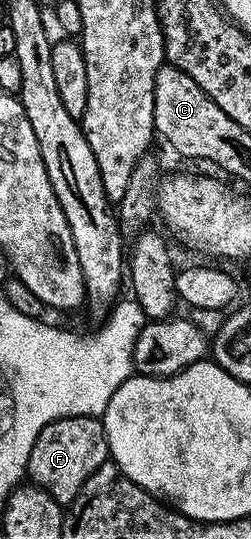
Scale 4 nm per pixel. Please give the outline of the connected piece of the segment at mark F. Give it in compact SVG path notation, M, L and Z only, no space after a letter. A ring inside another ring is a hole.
M78 414L74 418L67 417L55 420L51 424L47 424L47 428L43 428L43 432L39 432L39 436L31 448L27 474L36 485L42 488L51 488L55 501L68 504L75 500L75 496L81 491L83 484L89 479L89 475L96 472L104 462L110 461L110 458L109 441L105 435L104 421L101 418L88 418Z

